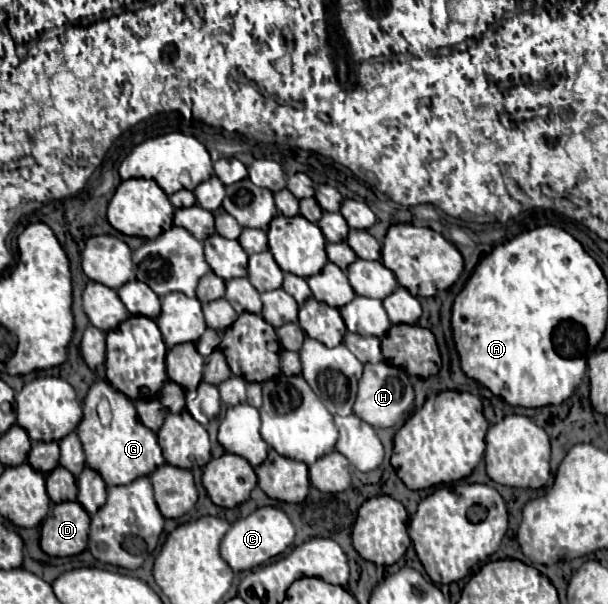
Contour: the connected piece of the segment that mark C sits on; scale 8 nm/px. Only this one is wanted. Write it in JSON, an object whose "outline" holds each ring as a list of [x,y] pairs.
{"outline":[[[265,506],[257,508],[253,514],[237,520],[231,524],[229,532],[221,540],[221,558],[235,570],[235,572],[245,572],[251,570],[269,558],[275,558],[277,554],[285,552],[295,538],[295,528],[287,514],[275,506]]]}

